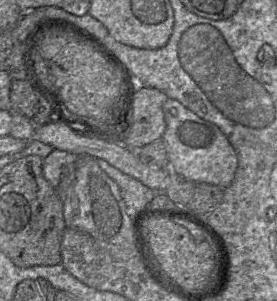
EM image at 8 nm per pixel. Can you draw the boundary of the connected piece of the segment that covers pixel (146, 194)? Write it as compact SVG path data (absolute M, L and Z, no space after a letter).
M96 158L100 168L107 173L120 187L120 191L127 207L128 214L132 217L137 215L142 218L151 209L149 204L156 195L156 192L145 186L134 177L125 174L111 166L105 160Z

